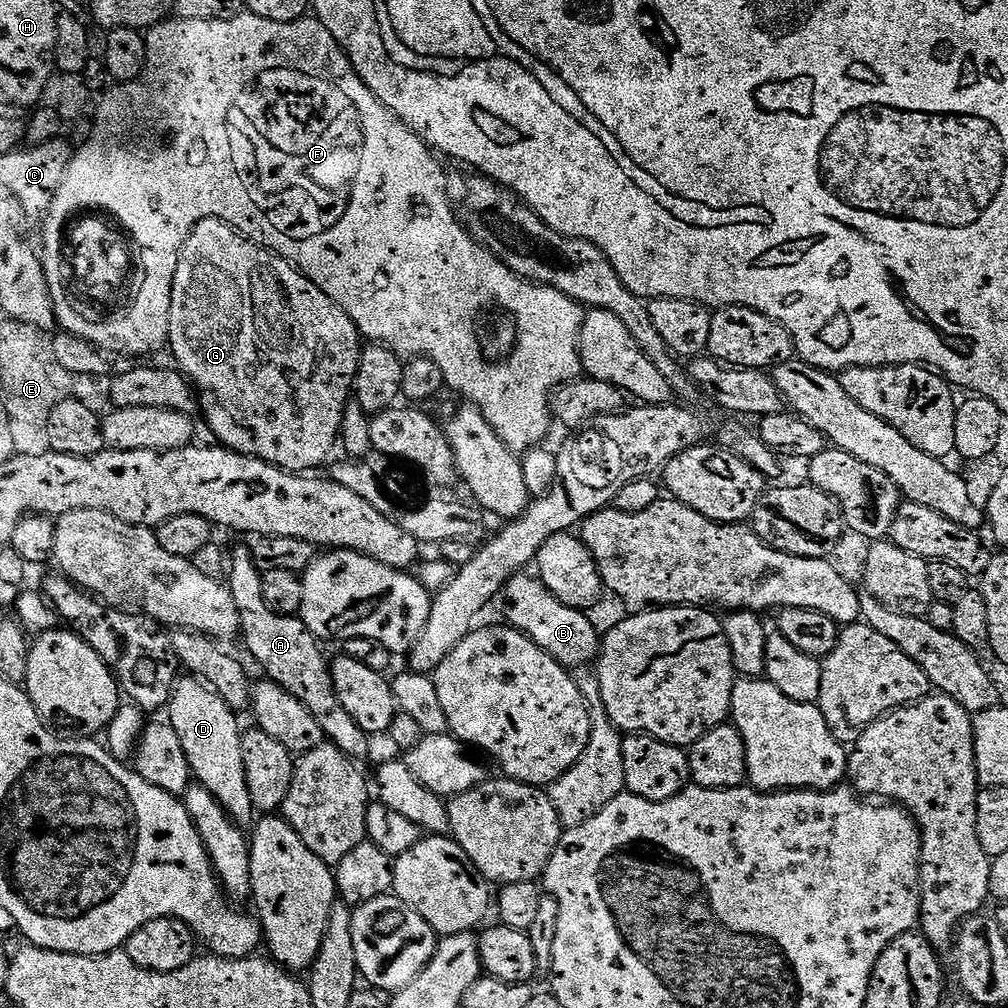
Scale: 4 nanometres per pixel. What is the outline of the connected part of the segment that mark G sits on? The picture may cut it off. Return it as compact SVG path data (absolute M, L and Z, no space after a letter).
M203 220L198 222L192 233L186 238L178 258L178 270L174 274L173 296L170 298L170 330L168 331L167 347L172 348L172 356L176 359L175 367L199 391L204 391L202 396L202 412L204 408L204 420L208 428L217 436L223 447L229 448L231 452L239 452L240 455L257 460L264 460L273 464L276 468L283 468L285 472L297 474L308 474L311 468L320 468L328 460L332 447L337 447L340 440L340 427L344 421L344 409L350 403L353 395L353 384L356 380L356 371L359 369L360 357L362 355L362 333L356 328L356 324L342 311L325 293L320 296L322 290L316 292L319 286L314 281L304 277L303 272L297 267L284 268L280 264L283 256L272 260L276 253L267 247L261 246L255 239L246 237L236 231L226 222L221 220Z

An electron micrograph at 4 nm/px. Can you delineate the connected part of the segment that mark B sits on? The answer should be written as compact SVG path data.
M528 574L511 576L504 586L503 600L506 618L504 620L511 627L529 636L543 652L550 654L550 658L557 660L563 668L580 670L590 665L588 663L591 660L593 663L594 657L600 651L601 633L596 633L595 626L584 617L587 615L581 609L558 602L558 598L554 598L554 594L550 594L550 590L546 590L546 586L538 578L532 577L531 580Z

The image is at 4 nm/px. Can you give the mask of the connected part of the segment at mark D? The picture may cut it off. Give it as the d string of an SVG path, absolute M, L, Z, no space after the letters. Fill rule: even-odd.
M194 676L184 677L177 681L172 690L172 699L166 705L166 719L174 726L174 730L178 730L178 739L182 741L182 750L186 750L186 758L188 765L192 768L195 783L210 790L210 794L218 798L218 802L237 824L251 825L254 820L254 809L250 790L246 786L246 766L242 762L242 725L240 726L236 721L239 720L237 713L232 711L232 708L217 694L215 689L206 685L201 679Z

